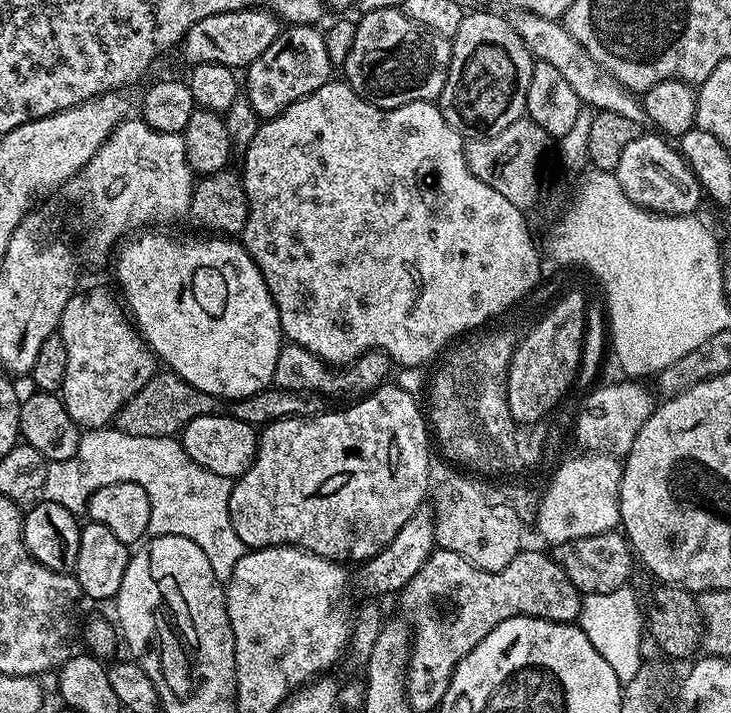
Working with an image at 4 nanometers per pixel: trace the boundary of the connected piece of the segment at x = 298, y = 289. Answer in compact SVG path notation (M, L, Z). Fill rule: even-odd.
M346 82L339 83L323 84L314 94L294 102L286 111L265 119L250 146L243 149L242 179L248 199L248 217L242 243L270 290L280 315L280 331L291 343L310 350L310 354L333 366L350 364L364 352L377 351L386 353L393 365L419 368L427 365L427 360L435 361L441 349L457 336L515 309L512 307L523 296L531 297L542 280L540 252L528 229L528 220L524 217L527 215L470 171L464 157L465 137L448 125L435 103L419 100L397 108L379 108L363 100Z

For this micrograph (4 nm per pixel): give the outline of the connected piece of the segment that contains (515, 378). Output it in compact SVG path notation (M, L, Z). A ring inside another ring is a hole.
M568 290L552 306L521 336L520 345L514 350L514 358L510 362L508 405L517 425L536 424L555 413L559 400L576 382L584 346L586 301L578 293Z

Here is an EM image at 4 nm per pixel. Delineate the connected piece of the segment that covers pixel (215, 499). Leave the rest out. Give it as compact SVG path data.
M115 426L89 428L81 431L75 454L49 463L42 496L80 514L87 509L92 492L110 486L110 482L138 482L150 502L149 533L190 538L206 554L216 577L221 582L228 581L246 551L230 522L228 503L233 481L229 477L198 466L186 454L183 443L171 436L146 438L126 434Z

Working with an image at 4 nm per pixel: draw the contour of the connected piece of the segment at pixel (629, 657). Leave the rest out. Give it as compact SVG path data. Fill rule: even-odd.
M624 585L609 594L592 594L581 599L577 625L586 634L590 644L609 663L615 676L623 686L629 684L638 674L644 661L642 638L644 639L644 618L638 598L629 585Z

